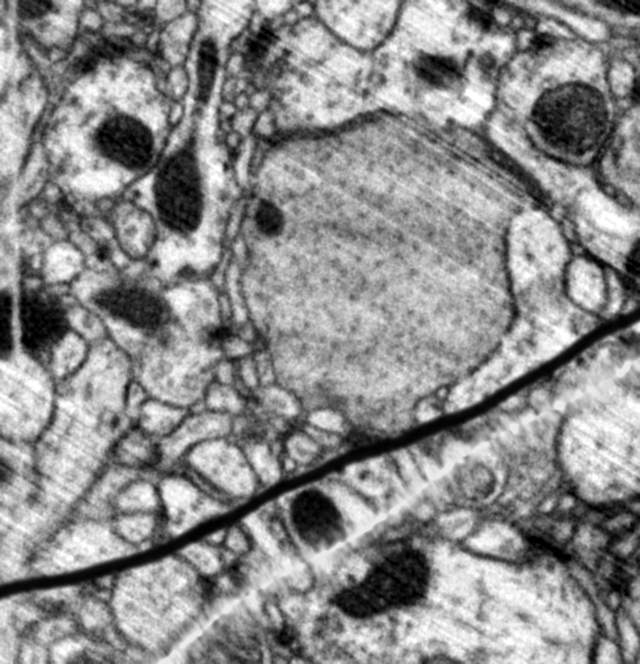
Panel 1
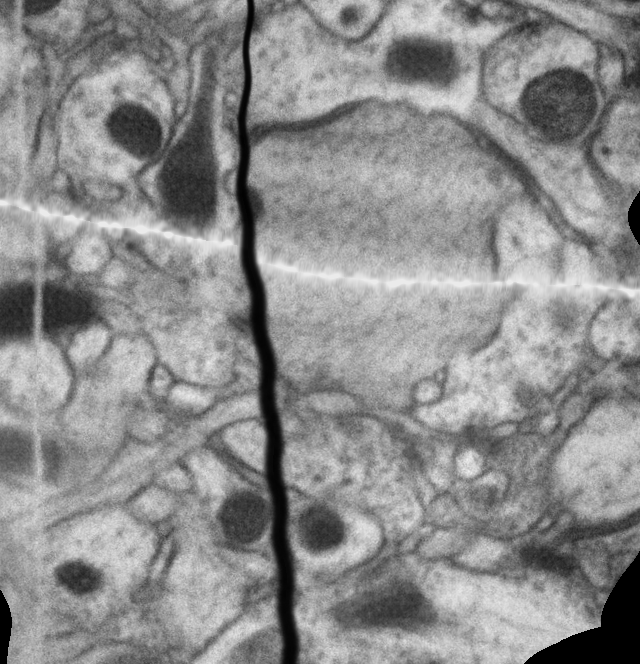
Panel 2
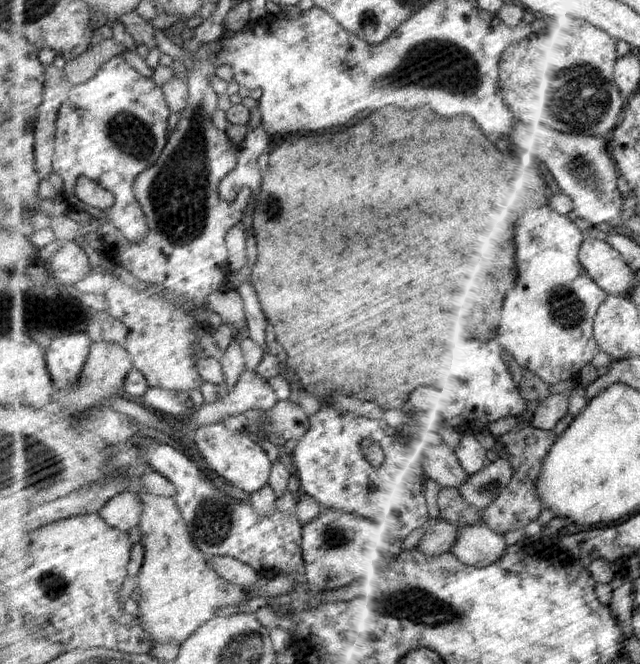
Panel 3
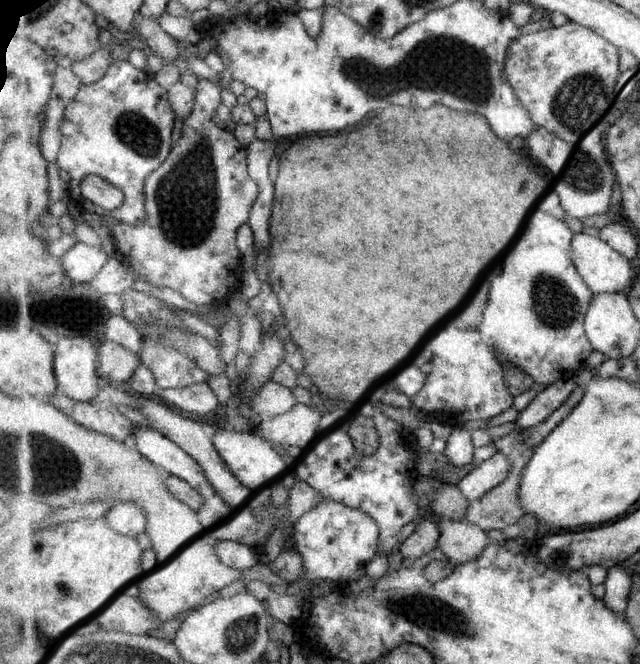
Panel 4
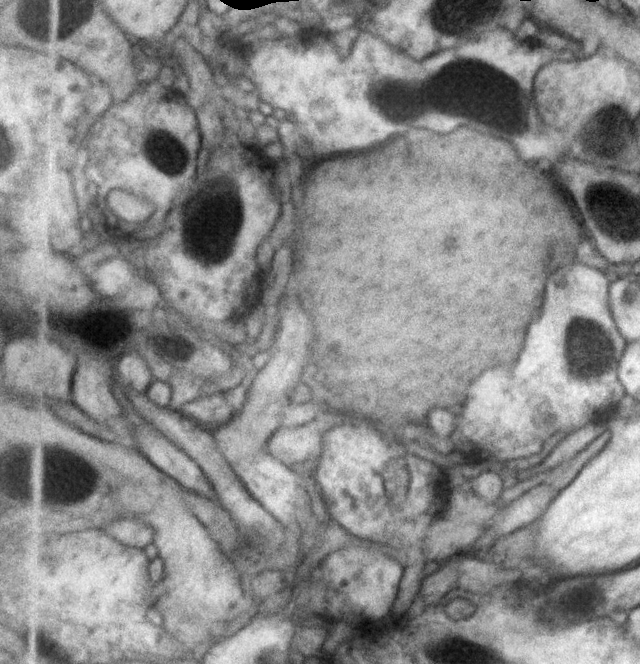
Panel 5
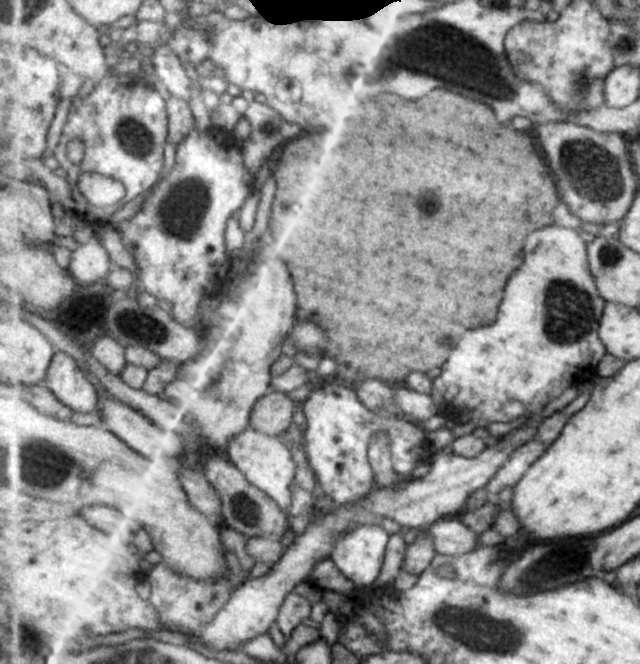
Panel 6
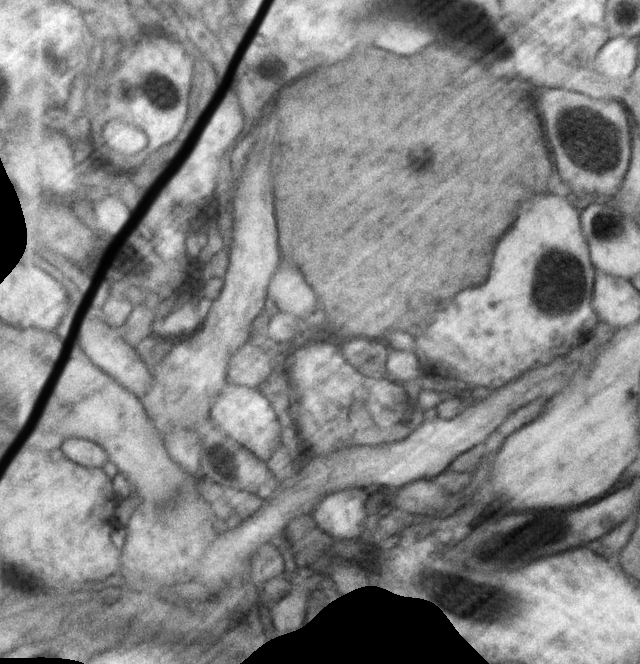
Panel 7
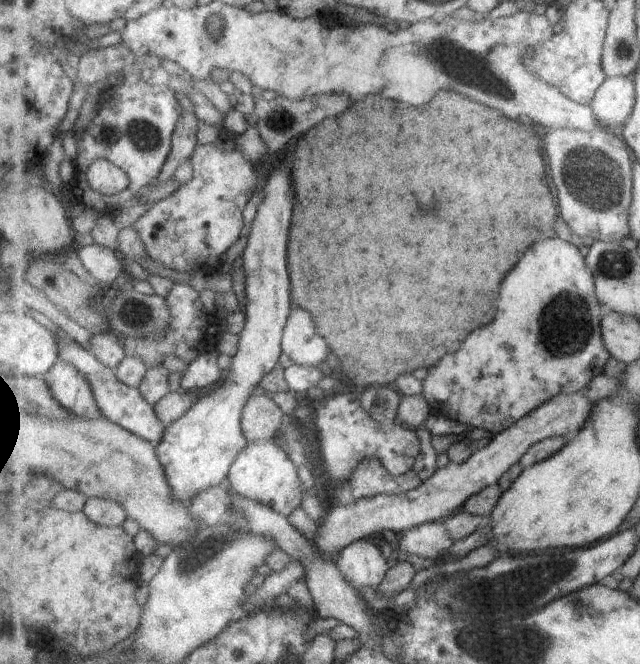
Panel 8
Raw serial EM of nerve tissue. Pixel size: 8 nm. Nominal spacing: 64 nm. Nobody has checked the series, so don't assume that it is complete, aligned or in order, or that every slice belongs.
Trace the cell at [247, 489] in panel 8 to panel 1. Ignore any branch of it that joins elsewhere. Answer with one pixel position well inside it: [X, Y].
[223, 464]

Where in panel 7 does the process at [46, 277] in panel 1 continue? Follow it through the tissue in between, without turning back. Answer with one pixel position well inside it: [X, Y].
[114, 220]

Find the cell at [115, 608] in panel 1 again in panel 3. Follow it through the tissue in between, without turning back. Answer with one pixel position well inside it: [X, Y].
[180, 594]

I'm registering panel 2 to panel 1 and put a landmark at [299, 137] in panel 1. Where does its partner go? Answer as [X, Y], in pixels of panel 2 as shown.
[283, 127]

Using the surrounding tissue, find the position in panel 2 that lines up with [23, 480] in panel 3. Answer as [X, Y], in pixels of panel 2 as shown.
[43, 475]

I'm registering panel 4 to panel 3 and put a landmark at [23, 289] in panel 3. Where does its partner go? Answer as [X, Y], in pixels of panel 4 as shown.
[29, 288]

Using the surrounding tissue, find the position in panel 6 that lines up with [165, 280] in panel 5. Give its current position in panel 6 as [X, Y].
[136, 264]

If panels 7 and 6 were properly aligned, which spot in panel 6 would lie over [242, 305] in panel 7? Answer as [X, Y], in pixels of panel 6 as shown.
[261, 354]

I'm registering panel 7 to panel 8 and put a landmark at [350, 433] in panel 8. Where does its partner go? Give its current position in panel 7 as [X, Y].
[336, 385]

